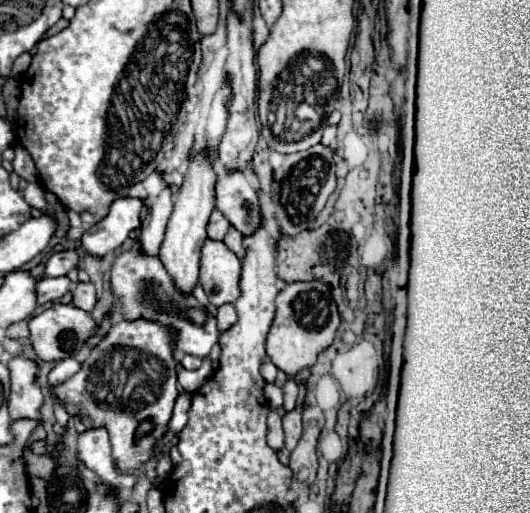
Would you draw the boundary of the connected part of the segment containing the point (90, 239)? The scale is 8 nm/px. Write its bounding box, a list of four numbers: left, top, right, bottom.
[81,199,141,257]

